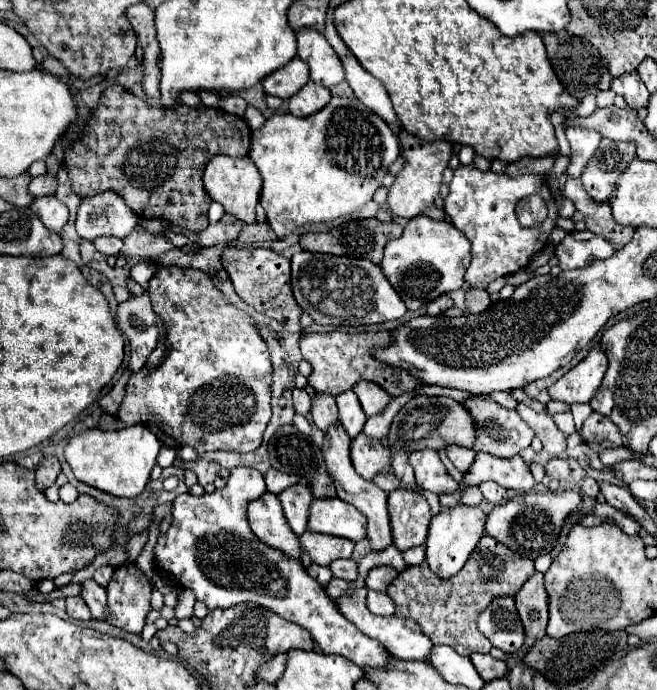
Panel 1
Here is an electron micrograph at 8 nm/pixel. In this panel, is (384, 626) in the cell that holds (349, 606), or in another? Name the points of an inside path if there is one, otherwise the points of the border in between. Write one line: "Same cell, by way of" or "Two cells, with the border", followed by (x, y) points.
Same cell, by way of (363, 624)

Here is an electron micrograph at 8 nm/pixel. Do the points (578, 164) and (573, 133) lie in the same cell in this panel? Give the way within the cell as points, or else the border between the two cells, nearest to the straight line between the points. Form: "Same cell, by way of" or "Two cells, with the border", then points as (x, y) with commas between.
Same cell, by way of (586, 148)

